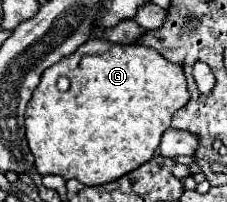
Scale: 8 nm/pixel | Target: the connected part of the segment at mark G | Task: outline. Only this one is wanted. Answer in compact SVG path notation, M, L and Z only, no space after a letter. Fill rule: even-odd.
M89 39L75 55L69 55L55 63L55 67L43 71L43 79L31 97L31 103L27 103L25 127L37 171L41 175L53 173L63 179L79 179L85 185L101 185L119 179L153 157L161 135L169 129L173 113L189 101L189 91L183 69L163 59L155 49L137 43L113 45L109 41ZM59 77L71 81L69 91L61 93L57 89Z

